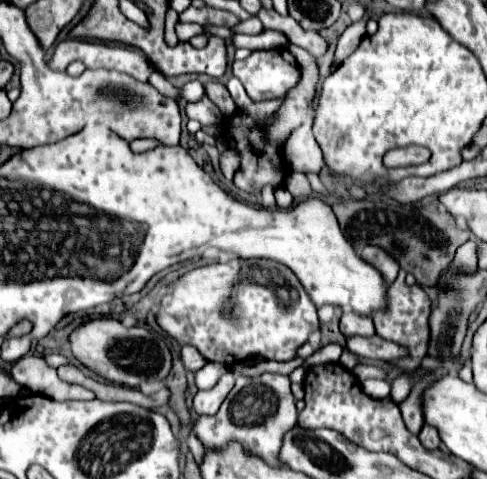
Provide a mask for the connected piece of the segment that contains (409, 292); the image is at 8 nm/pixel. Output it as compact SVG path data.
M400 271L396 281L390 285L388 289L388 311L380 311L378 315L374 315L374 325L376 325L376 335L380 335L386 341L394 341L398 345L408 347L410 355L408 359L400 359L396 361L398 367L414 371L420 365L420 359L426 355L428 349L428 317L430 317L430 299L426 293L422 293L420 287L408 287L404 281L406 273Z

